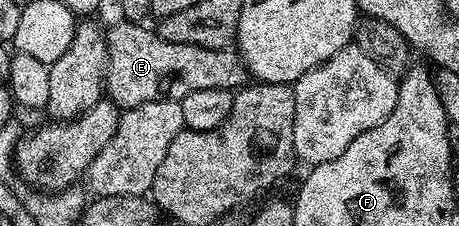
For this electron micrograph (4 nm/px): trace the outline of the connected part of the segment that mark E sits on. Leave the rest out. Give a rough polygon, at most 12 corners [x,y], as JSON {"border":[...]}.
{"border":[[138,21],[105,32],[119,109],[247,86],[237,50],[164,41]]}

